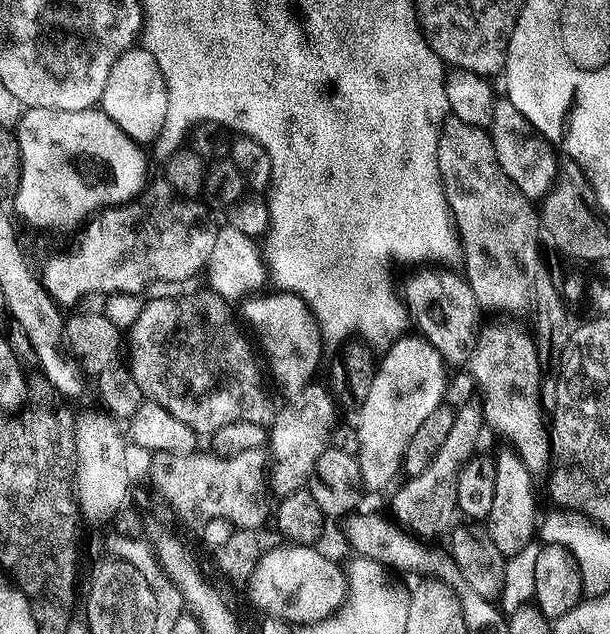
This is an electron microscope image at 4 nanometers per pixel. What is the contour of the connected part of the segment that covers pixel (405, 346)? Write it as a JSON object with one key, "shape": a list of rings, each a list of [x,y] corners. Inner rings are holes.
{"shape":[[[422,335],[400,337],[393,345],[389,346],[386,358],[381,358],[377,366],[372,387],[368,387],[368,399],[364,399],[362,408],[357,410],[356,428],[358,430],[358,466],[362,476],[363,486],[370,489],[386,489],[394,481],[394,476],[402,469],[402,460],[406,458],[408,443],[412,443],[412,435],[416,435],[420,423],[436,411],[436,407],[443,404],[446,393],[446,372],[448,366],[437,353],[436,347]]]}

